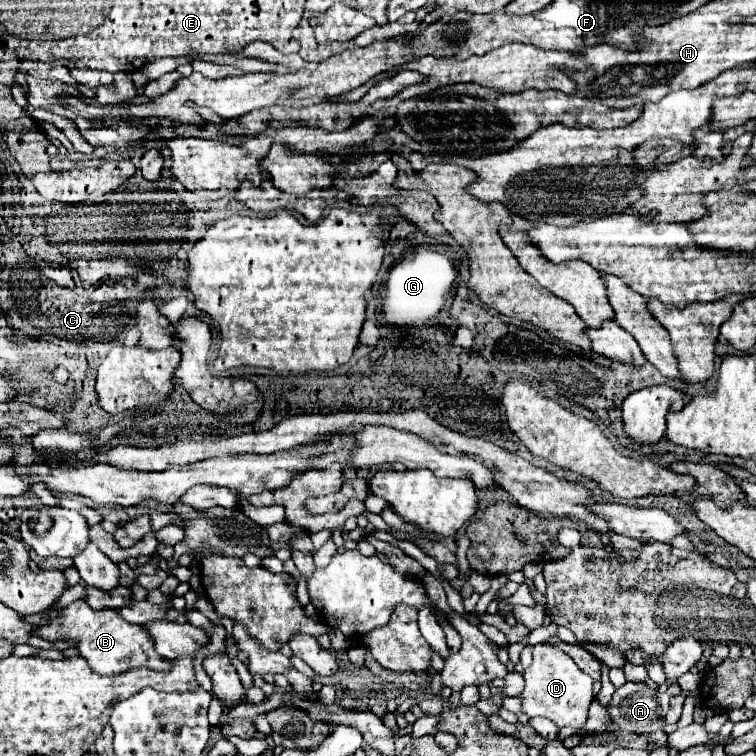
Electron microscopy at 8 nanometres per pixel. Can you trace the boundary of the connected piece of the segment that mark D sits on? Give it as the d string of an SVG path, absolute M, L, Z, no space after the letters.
M540 643L532 649L534 661L524 669L524 691L520 693L522 711L528 717L546 717L558 727L584 727L588 719L588 707L592 703L592 679L580 671L580 667L560 651L558 647Z

